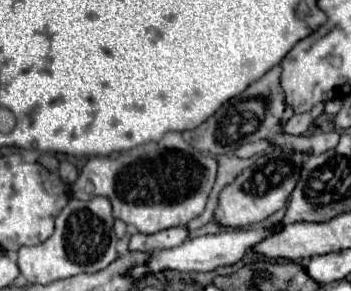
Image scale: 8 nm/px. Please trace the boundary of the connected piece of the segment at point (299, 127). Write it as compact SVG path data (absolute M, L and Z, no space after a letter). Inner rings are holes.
M323 102L321 104L315 104L309 112L305 112L305 114L295 114L289 122L287 122L287 126L285 126L285 132L287 134L307 134L309 132L309 126L313 124L313 122L317 122L317 118L319 116L323 116Z

